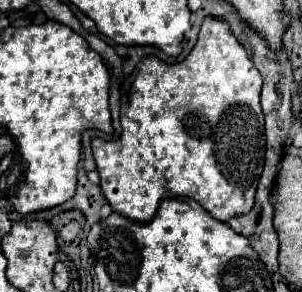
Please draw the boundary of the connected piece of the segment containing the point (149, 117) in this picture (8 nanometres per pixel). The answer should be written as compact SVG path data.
M204 18L196 46L182 62L166 64L158 56L146 56L136 66L134 74L123 79L121 86L129 88L123 90L120 98L120 138L92 138L100 188L114 212L126 214L136 222L150 222L150 216L158 210L158 202L176 196L194 198L220 222L252 208L264 166L266 144L264 116L260 108L262 76L254 68L246 48L238 44L230 26L222 18Z

